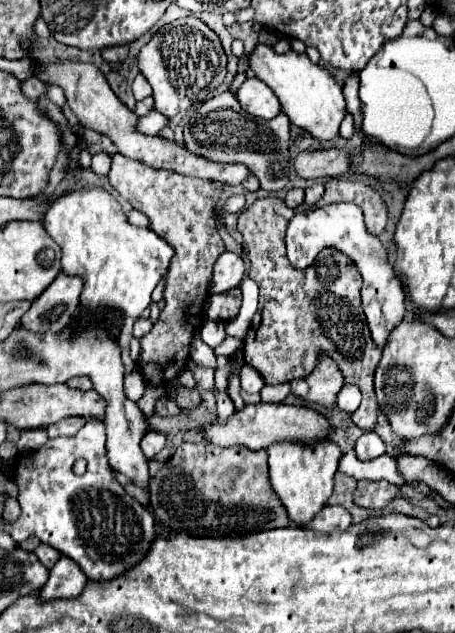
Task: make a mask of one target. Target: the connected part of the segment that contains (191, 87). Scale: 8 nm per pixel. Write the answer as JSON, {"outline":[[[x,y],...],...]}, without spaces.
{"outline":[[[186,17],[160,27],[138,53],[138,69],[154,89],[154,109],[172,119],[194,103],[212,97],[212,91],[224,83],[226,55],[218,35],[200,19]]]}

